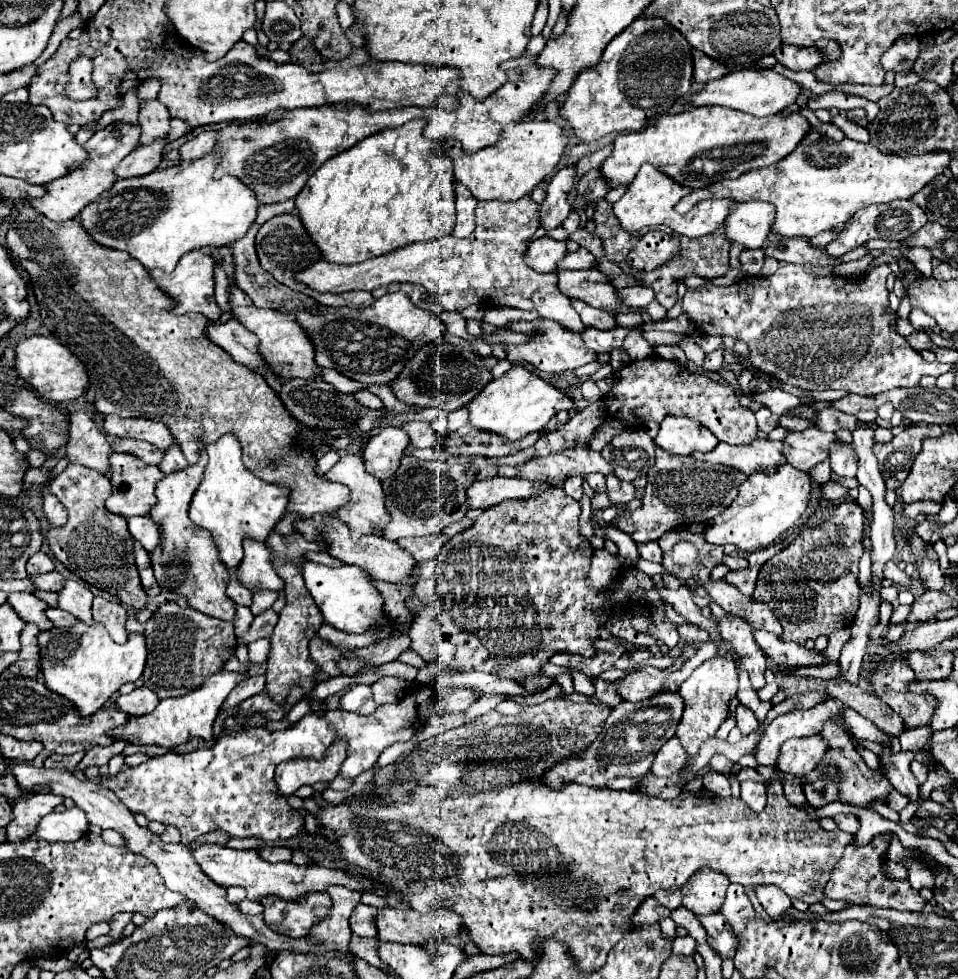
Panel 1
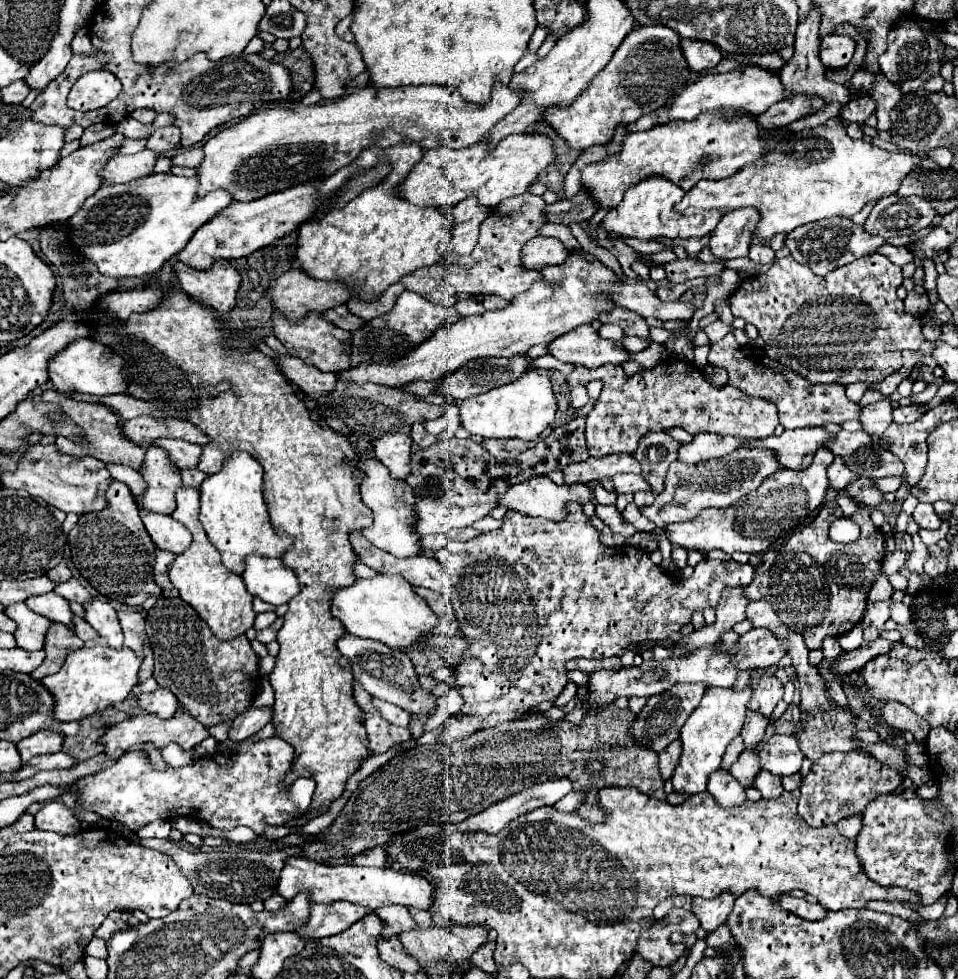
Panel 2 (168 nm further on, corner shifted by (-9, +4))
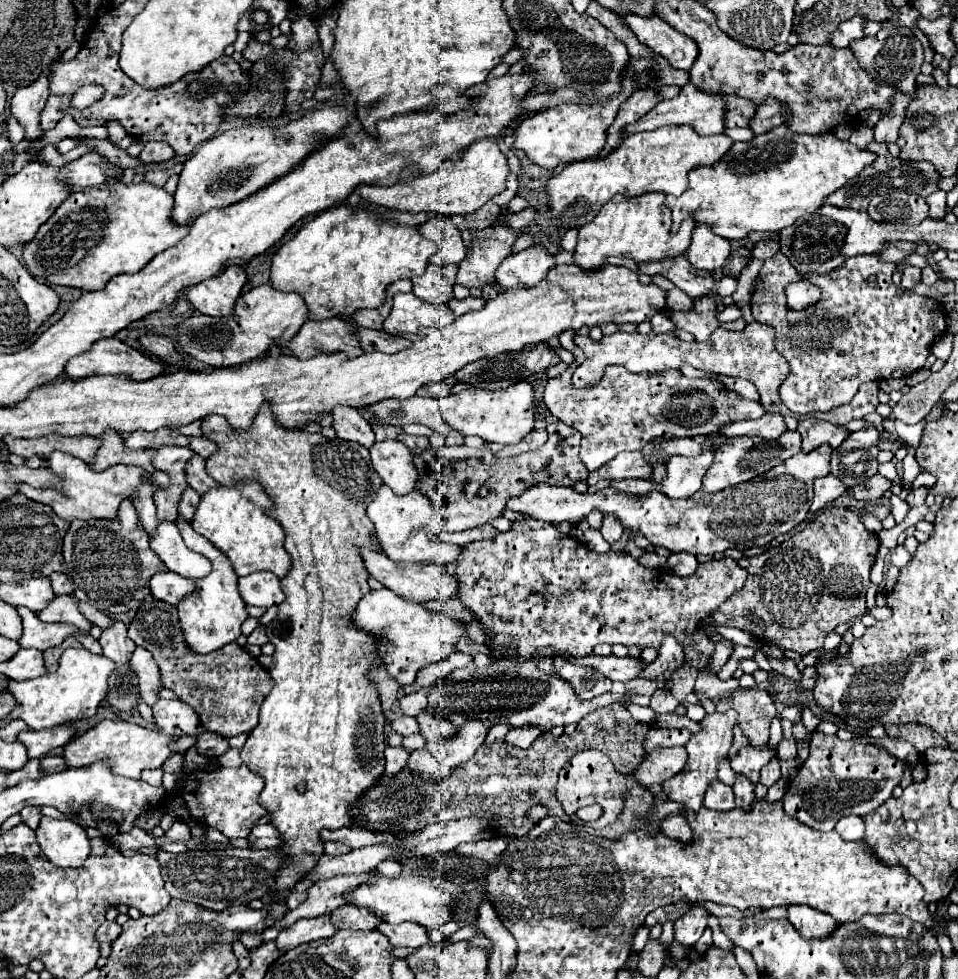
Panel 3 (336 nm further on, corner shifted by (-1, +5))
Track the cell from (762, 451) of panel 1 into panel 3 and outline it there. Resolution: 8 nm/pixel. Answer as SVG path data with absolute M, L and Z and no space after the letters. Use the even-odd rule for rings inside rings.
M815 417L801 419L797 431L803 437L803 445L801 445L803 453L811 453L813 449L817 449L823 443L829 443L831 447L839 447L841 441L849 435L849 431L845 427L829 425L827 421L821 421Z

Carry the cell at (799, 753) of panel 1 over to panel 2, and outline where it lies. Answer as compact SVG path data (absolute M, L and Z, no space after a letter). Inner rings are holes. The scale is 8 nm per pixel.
M775 734L757 750L761 770L769 770L771 774L791 776L799 772L803 754L799 750L799 740L785 734Z

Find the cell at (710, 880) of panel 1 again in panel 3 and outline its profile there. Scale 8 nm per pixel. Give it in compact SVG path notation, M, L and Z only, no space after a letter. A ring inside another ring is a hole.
M693 905L683 917L677 919L677 923L675 923L675 941L691 947L703 935L703 931L707 929L709 915L711 913L705 907Z

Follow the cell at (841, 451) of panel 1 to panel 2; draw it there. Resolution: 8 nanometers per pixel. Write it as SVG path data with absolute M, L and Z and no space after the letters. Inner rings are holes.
M835 458L835 462L829 466L829 488L831 490L845 490L855 480L857 480L857 476L843 464L843 460Z

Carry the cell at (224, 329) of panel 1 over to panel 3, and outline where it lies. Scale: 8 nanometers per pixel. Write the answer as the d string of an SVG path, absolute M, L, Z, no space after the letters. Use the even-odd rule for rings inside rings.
M337 405L331 411L331 417L333 417L333 429L339 439L357 441L365 447L371 447L375 443L375 435L373 435L371 425L361 417L361 413L357 409Z

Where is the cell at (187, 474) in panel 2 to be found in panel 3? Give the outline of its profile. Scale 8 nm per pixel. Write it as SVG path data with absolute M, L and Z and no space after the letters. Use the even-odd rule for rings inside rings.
M187 487L181 495L181 501L179 501L179 513L187 517L187 521L191 521L193 517L193 509L197 507L197 497L199 493L193 489L193 487Z

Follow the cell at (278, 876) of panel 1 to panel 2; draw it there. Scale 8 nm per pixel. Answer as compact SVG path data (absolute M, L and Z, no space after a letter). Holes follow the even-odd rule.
M289 858L281 870L277 892L291 900L297 892L311 890L313 902L337 902L347 900L359 906L377 910L381 906L399 904L413 906L419 910L429 910L433 906L433 886L419 874L399 872L393 868L365 868L365 866L325 866L305 858Z

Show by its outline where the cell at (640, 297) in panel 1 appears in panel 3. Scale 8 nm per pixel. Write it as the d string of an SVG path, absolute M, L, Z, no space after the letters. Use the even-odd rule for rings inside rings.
M671 289L667 291L667 307L669 309L677 309L677 311L685 311L691 309L693 301L687 297L687 293L683 293L681 289Z

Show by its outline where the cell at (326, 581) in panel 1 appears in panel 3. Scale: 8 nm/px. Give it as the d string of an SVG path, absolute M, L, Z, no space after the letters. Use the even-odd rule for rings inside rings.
M387 587L363 595L351 619L353 619L353 627L377 637L375 643L379 657L385 665L395 663L395 669L387 669L387 671L401 687L411 685L419 669L449 657L455 651L459 637L463 635L463 625L459 621L445 617L441 613L433 613L415 601L403 599Z

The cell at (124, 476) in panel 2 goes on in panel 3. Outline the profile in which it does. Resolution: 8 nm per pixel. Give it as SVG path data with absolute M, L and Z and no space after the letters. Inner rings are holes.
M141 485L137 489L137 497L133 499L133 505L137 509L139 521L145 527L147 533L153 533L153 529L157 527L157 515L155 515L155 505L153 505L153 489L149 485Z

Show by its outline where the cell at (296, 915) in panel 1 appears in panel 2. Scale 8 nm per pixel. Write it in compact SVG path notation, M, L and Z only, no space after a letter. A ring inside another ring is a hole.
M331 902L331 904L311 904L311 918L307 926L299 928L297 934L309 938L327 938L347 930L353 922L371 914L365 906L355 906L351 902Z

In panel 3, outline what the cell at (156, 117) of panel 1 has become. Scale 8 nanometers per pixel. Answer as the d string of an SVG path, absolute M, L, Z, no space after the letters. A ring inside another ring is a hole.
M145 141L145 147L139 155L141 163L161 163L175 157L175 151L171 145L165 145L165 141Z

